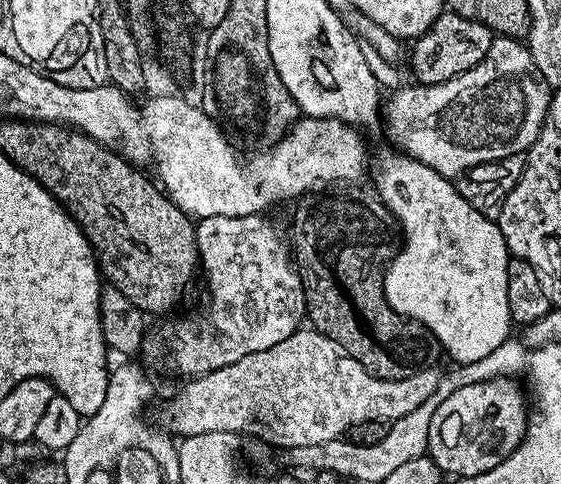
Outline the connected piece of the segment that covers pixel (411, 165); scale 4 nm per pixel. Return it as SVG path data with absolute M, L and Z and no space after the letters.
M404 151L398 153L385 153L377 161L377 185L375 184L375 192L386 207L397 216L397 224L400 232L403 234L403 244L398 248L396 257L389 262L385 271L385 294L387 295L387 303L391 303L391 307L399 315L415 319L419 323L423 323L423 327L427 327L431 331L431 335L435 335L435 339L441 344L442 350L446 354L449 353L461 365L476 366L479 359L483 359L487 355L491 355L491 351L495 351L499 346L506 344L510 340L509 325L513 321L513 316L509 310L507 303L507 267L511 260L511 254L507 243L503 239L503 231L497 225L494 218L483 215L460 193L458 186L454 184L448 177L440 177L438 173L431 167L427 167L421 161L415 160Z

